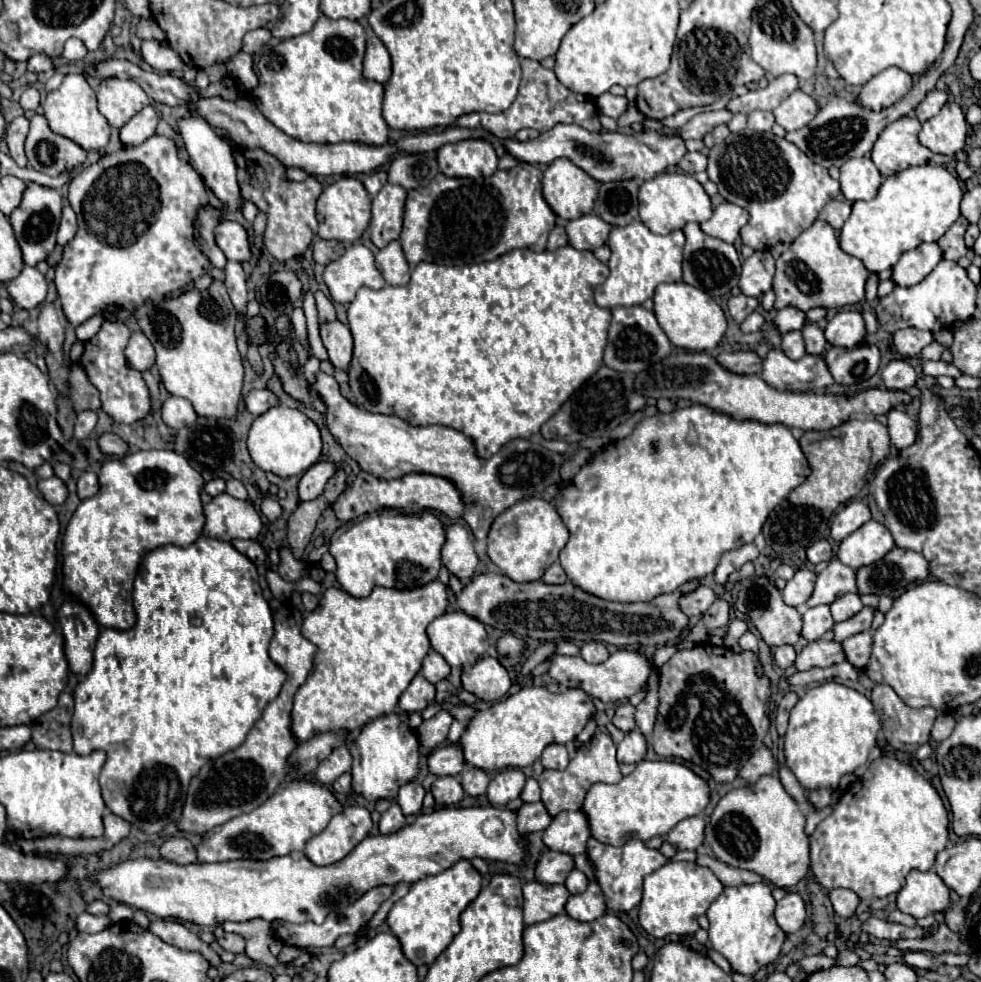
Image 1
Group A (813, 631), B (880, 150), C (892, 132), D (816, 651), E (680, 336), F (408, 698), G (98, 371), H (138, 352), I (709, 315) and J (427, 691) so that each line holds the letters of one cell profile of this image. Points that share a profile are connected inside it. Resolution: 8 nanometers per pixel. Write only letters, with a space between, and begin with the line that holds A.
A
B C
D
E I
F J
G
H

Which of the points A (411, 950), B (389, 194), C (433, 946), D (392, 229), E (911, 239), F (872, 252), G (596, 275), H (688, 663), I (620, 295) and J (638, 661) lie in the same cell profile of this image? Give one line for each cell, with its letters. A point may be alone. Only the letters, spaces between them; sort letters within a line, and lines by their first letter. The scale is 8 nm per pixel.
A C
B D
E F
G
H
I
J

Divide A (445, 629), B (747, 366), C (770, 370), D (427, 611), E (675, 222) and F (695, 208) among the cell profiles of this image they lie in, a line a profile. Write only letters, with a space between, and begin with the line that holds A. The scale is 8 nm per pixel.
A
B
C
D
E F

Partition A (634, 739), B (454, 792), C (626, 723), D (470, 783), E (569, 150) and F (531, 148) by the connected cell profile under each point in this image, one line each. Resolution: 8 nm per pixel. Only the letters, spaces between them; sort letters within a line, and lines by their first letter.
A
B
C
D
E F

